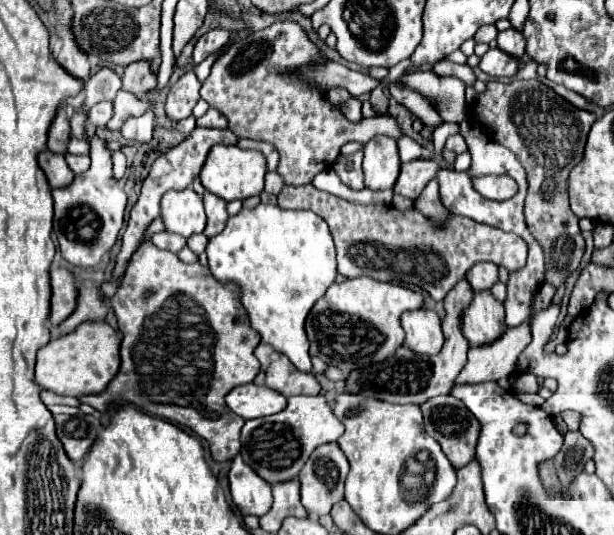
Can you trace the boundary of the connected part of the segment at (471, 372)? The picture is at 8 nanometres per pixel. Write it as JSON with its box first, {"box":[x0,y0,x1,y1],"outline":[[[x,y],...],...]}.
{"box":[456,321,530,383],"outline":[[[528,321],[502,333],[502,339],[490,343],[490,347],[470,347],[468,363],[460,371],[456,383],[482,383],[498,381],[508,377],[514,367],[520,351],[530,343]]]}

